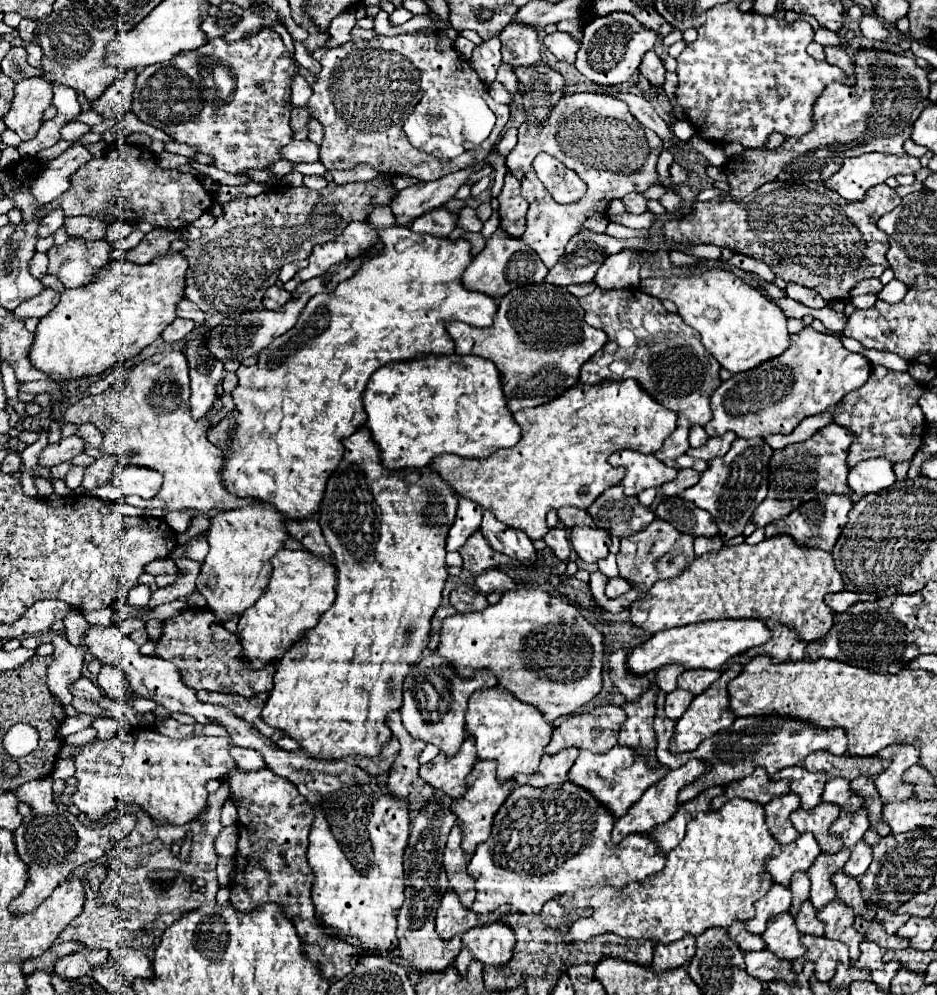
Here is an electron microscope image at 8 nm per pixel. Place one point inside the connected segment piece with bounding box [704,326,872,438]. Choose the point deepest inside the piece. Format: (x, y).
(816, 371)

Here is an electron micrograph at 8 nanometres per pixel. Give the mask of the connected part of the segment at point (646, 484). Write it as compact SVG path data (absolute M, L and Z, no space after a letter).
M618 450L610 456L612 466L622 466L626 470L622 486L626 496L638 496L646 488L658 488L676 478L678 470L668 468L664 462L656 460L652 454L640 454L634 450Z

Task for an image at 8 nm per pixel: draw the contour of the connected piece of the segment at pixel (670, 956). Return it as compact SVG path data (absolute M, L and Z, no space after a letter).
M684 936L682 940L678 940L670 946L658 944L654 948L652 968L654 968L654 972L666 972L670 968L686 966L694 958L694 950L696 950L696 938L692 938L692 936Z

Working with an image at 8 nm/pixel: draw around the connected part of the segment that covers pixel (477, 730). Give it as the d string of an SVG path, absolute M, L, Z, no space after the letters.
M498 686L474 692L468 702L464 724L466 734L476 742L478 760L494 760L496 776L502 784L510 782L516 774L534 774L544 754L544 746L552 736L550 724L536 708L522 704L518 698Z

